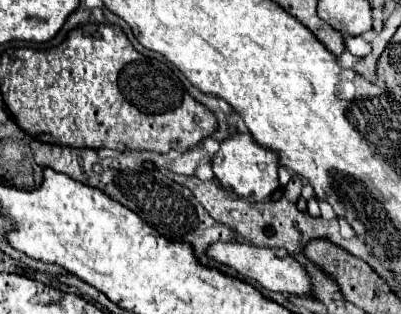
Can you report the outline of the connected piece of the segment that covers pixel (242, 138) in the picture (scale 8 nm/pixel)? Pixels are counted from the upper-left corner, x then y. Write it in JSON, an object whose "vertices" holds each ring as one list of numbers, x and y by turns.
{"vertices":[[233,133,227,141,223,141,221,149,211,165,213,165,213,173,215,173,217,181,221,183,221,187,231,189,241,199,263,201,273,191,279,189,277,155,273,151,257,145,257,141,253,141,253,137,249,133]]}

